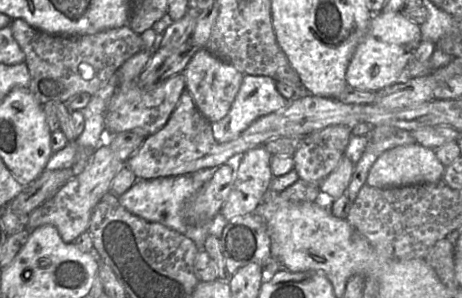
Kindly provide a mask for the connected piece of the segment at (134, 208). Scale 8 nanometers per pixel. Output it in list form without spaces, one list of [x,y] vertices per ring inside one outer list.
[[[205,168],[186,175],[138,180],[129,190],[118,196],[118,200],[130,213],[146,221],[160,223],[183,234],[192,240],[198,249],[203,250],[206,238],[209,235],[220,238],[228,221],[221,213],[218,213],[212,220],[205,224],[187,224],[183,218],[183,205],[213,177],[215,170],[216,168]]]

